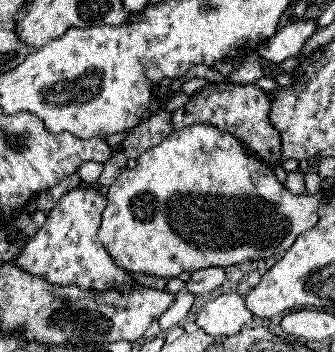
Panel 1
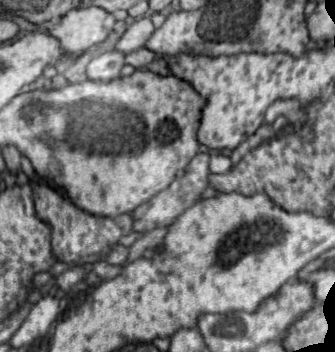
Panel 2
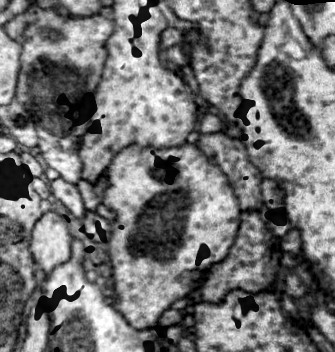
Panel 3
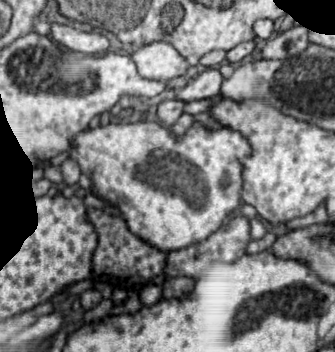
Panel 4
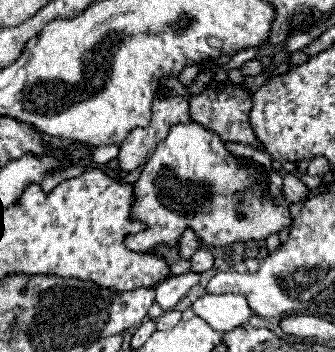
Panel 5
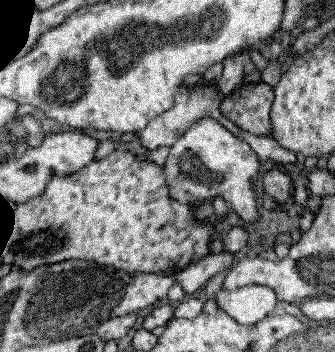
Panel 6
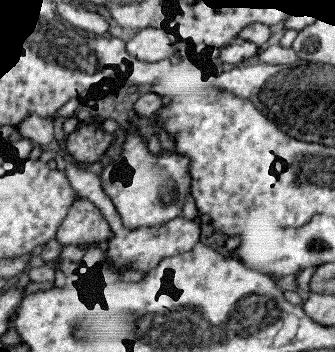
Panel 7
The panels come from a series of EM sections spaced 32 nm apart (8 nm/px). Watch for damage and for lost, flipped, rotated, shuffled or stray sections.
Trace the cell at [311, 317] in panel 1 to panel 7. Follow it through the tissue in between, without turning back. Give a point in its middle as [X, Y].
[93, 21]

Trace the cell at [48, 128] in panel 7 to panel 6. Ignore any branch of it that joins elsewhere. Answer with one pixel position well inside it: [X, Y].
[322, 183]

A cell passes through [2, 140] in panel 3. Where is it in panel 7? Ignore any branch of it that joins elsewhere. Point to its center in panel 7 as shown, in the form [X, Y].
[257, 33]

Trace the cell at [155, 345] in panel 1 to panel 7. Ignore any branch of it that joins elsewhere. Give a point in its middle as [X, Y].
[230, 53]

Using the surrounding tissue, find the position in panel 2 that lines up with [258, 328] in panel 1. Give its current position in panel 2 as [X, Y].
[40, 20]

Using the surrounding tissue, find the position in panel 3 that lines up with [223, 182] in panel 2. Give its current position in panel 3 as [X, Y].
[227, 121]

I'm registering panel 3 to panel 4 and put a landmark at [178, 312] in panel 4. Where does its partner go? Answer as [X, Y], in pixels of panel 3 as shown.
[295, 194]

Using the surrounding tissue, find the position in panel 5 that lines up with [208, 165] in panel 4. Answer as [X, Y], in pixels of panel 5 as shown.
[157, 216]

